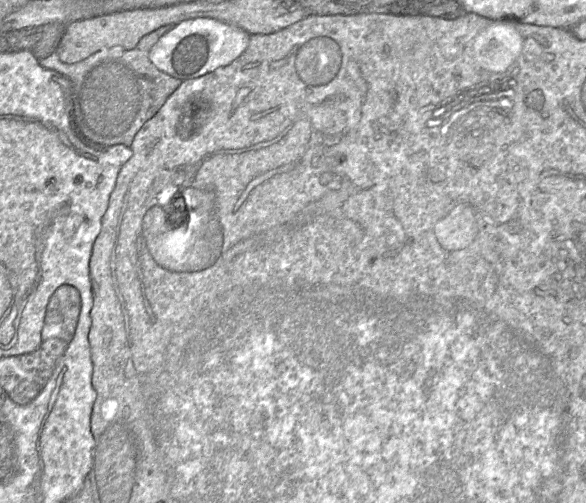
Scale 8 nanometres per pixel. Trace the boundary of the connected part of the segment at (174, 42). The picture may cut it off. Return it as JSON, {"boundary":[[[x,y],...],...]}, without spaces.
{"boundary":[[[194,18],[179,22],[159,38],[148,53],[160,71],[182,81],[195,79],[229,65],[247,48],[250,35],[231,24],[212,18]]]}

